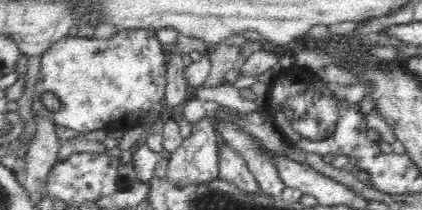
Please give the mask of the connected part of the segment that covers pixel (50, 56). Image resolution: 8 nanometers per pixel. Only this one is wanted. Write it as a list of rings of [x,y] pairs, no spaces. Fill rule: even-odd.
[[[119,29],[117,34],[110,36],[106,39],[97,39],[97,38],[85,38],[85,37],[69,37],[65,36],[65,38],[61,38],[59,42],[55,42],[49,47],[49,50],[45,50],[43,54],[41,54],[42,59],[40,62],[40,72],[39,78],[35,85],[34,94],[32,96],[32,112],[34,114],[40,114],[45,116],[46,118],[51,119],[56,126],[66,126],[67,128],[71,128],[71,130],[76,130],[79,134],[84,135],[92,130],[101,130],[101,128],[105,130],[110,130],[110,126],[119,126],[119,124],[123,124],[123,122],[127,122],[127,120],[144,120],[149,111],[157,105],[159,102],[164,100],[164,94],[166,91],[167,78],[166,78],[166,58],[165,53],[163,53],[164,46],[161,45],[161,42],[157,39],[157,33],[155,33],[155,29]],[[45,92],[52,92],[55,96],[58,96],[61,106],[57,112],[53,112],[48,110],[41,98],[43,98],[43,94]]]

